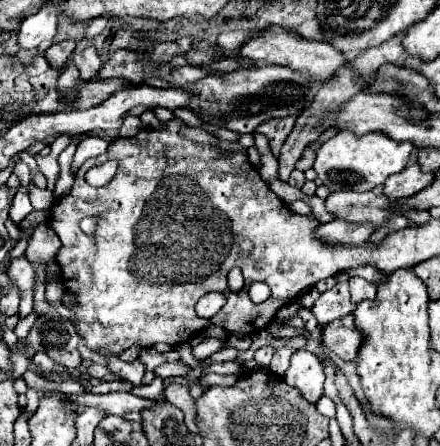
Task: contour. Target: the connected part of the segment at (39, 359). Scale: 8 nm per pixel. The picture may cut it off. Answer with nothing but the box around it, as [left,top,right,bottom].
[33,351,57,371]

